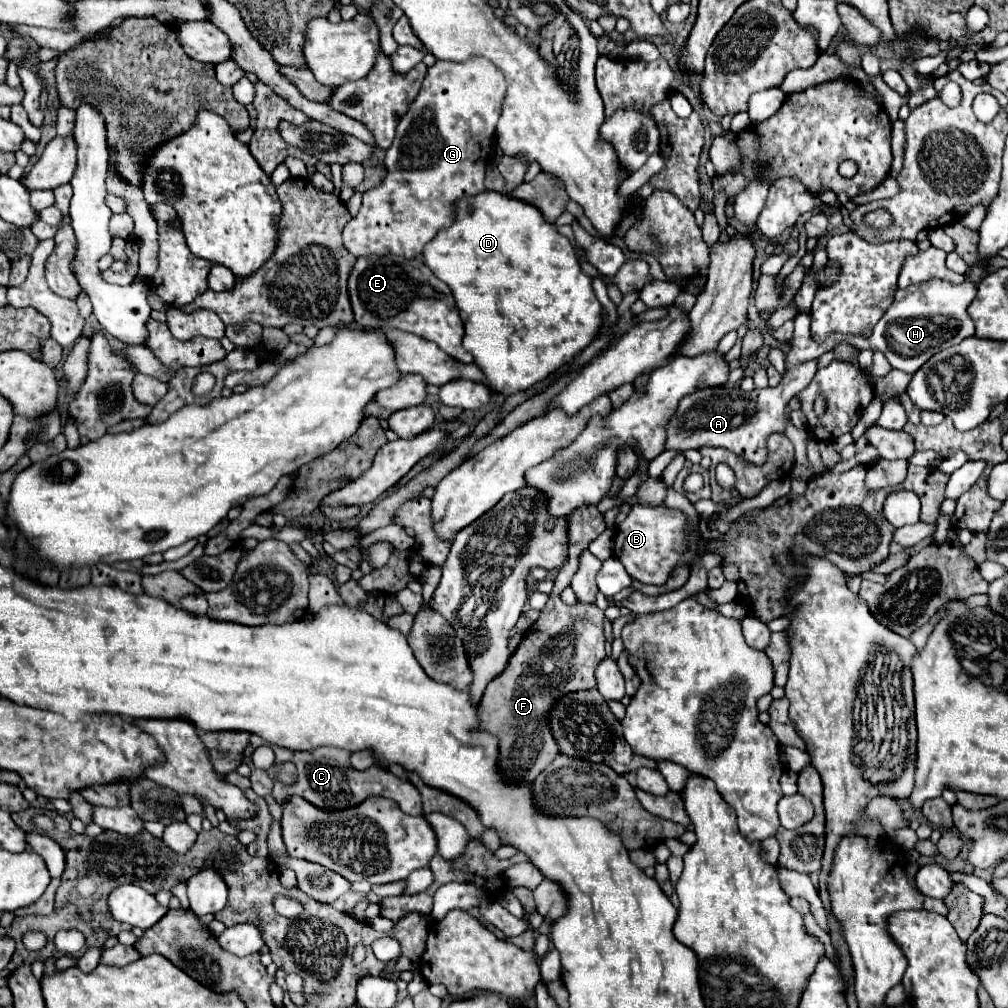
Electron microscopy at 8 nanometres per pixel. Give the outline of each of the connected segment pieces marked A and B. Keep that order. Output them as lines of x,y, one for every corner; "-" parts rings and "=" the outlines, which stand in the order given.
812,359
790,367
784,373
782,383
774,389
766,387
766,389
754,389
752,393
746,393
740,387
716,387
716,389
696,391
696,395
688,395
686,399
682,399
682,405
678,407
676,415
668,425
666,449
686,451
704,445
726,447
736,455
756,465
762,465
768,456
766,447
768,437
772,433
786,431
786,411
784,411
786,403
796,393
808,387
816,371
818,371
818,359
=
634,505
628,517
616,527
614,557
624,565
632,579
648,585
664,585
680,565
692,565
698,557
700,531
680,509
666,505

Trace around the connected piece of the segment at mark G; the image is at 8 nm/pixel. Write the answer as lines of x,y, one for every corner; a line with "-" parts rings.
468,57
462,63
436,61
428,67
420,93
410,103
410,109
396,127
392,147
386,151
386,179
364,193
360,213
344,227
344,245
352,255
402,255
412,259
422,253
422,247
434,239
440,229
446,229
456,219
456,203
462,197
474,197
484,187
484,173
492,155
496,123
502,115
506,97
506,81
502,71
486,57

